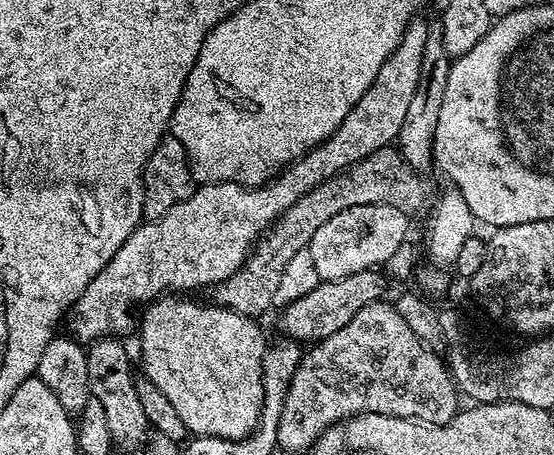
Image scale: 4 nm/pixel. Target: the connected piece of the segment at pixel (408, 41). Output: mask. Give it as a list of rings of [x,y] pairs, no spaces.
[[[415,19],[407,25],[402,32],[402,38],[397,47],[384,59],[384,67],[372,79],[372,87],[360,95],[360,99],[344,115],[344,123],[336,127],[336,131],[327,141],[322,141],[318,146],[298,161],[293,161],[287,165],[278,176],[266,182],[265,185],[257,187],[247,187],[237,185],[235,181],[210,181],[199,184],[184,203],[176,203],[172,211],[160,215],[160,219],[155,221],[143,220],[138,228],[124,239],[120,251],[108,259],[108,263],[84,287],[84,295],[76,299],[76,303],[69,310],[68,322],[70,321],[69,332],[75,341],[79,343],[93,343],[103,339],[122,339],[125,333],[135,328],[136,310],[145,307],[152,301],[171,293],[174,295],[185,294],[185,289],[202,289],[205,285],[221,286],[229,281],[230,276],[246,262],[250,255],[250,250],[258,244],[258,238],[278,220],[288,207],[296,203],[312,187],[332,179],[336,174],[344,172],[350,166],[355,165],[360,159],[372,155],[376,151],[393,146],[400,135],[400,127],[404,127],[404,114],[408,112],[408,107],[412,103],[412,95],[416,95],[416,83],[420,83],[420,63],[424,59],[424,43],[428,43],[428,25],[421,19]]]

